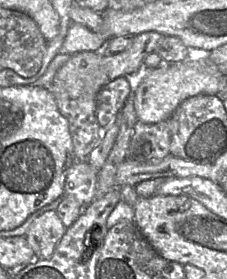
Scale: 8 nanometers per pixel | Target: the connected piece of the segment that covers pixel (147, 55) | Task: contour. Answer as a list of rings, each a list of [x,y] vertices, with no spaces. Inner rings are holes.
[[[154,31],[136,35],[127,49],[116,54],[90,51],[76,53],[57,71],[47,89],[53,94],[60,113],[68,121],[76,161],[86,159],[101,140],[103,129],[96,117],[96,97],[99,91],[110,81],[138,71],[142,64],[146,68],[159,66],[162,58],[154,51],[163,36]]]

